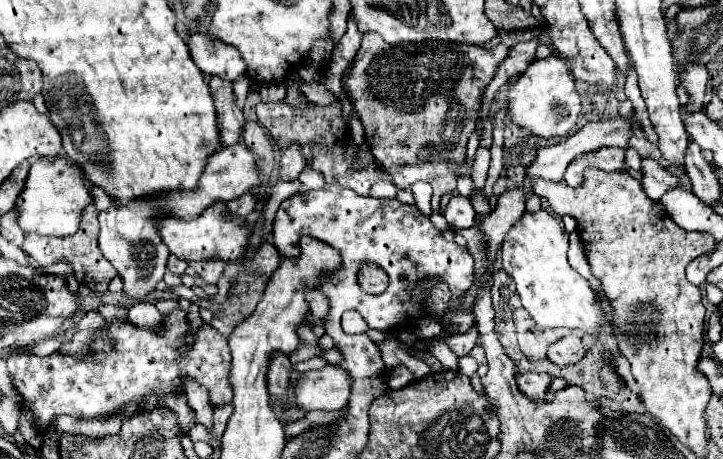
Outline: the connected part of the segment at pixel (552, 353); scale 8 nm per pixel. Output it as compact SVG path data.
M568 334L548 348L548 360L556 366L578 364L584 358L584 346L578 334Z

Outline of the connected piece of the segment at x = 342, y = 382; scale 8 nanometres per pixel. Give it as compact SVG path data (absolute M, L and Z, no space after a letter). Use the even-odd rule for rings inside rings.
M326 364L320 370L304 372L298 378L298 384L296 384L294 392L296 392L296 398L298 398L298 406L304 408L304 410L340 410L340 408L344 408L348 404L350 388L352 388L350 372L346 372L340 366Z

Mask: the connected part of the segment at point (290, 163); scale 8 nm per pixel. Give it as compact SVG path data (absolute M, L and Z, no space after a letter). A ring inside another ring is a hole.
M290 144L286 152L282 154L282 166L280 166L280 178L282 180L296 180L298 174L306 168L306 160L302 154L300 144Z

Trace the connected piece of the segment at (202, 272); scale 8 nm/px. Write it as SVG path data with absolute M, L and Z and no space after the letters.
M210 260L210 262L188 262L196 272L198 276L204 280L204 282L218 282L218 278L222 276L222 270L226 264L220 264L218 260Z

